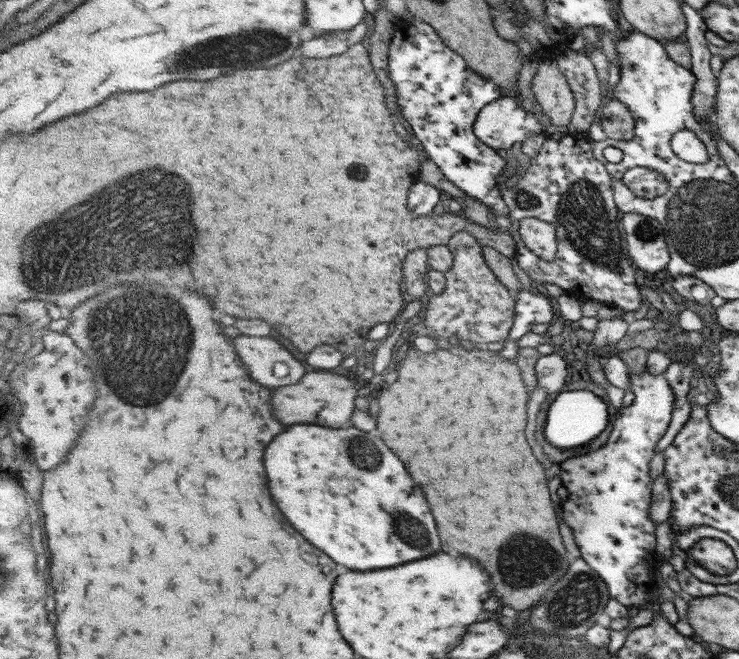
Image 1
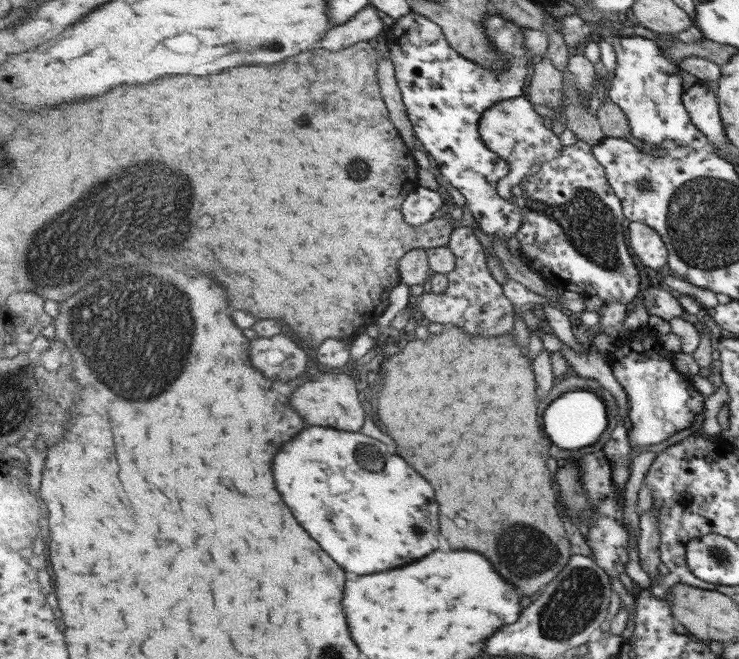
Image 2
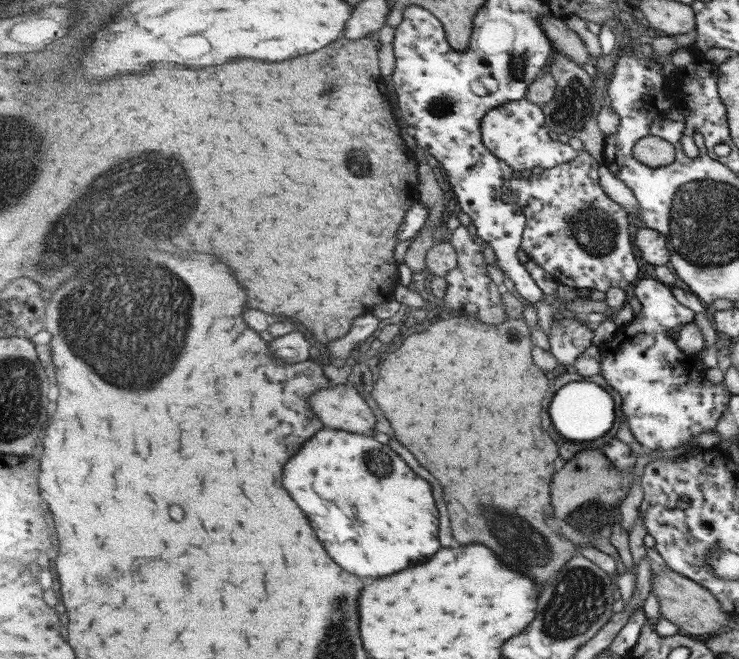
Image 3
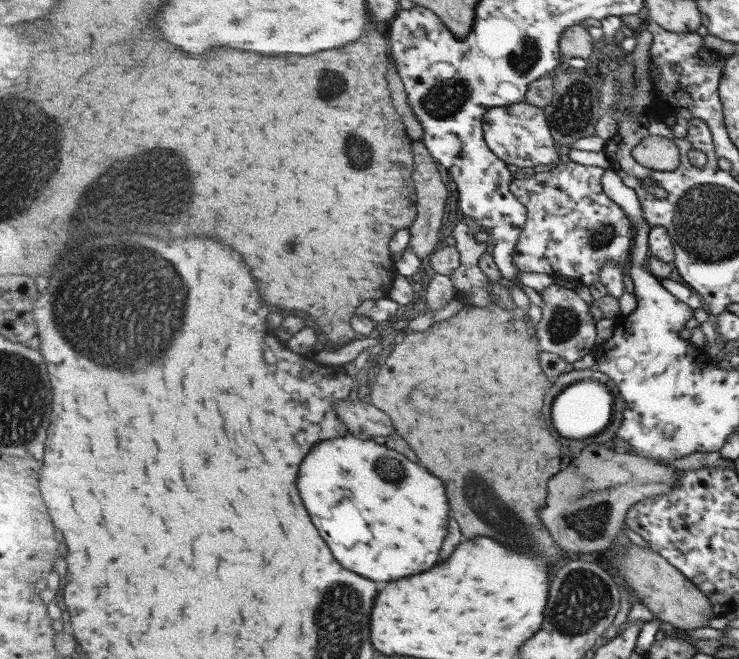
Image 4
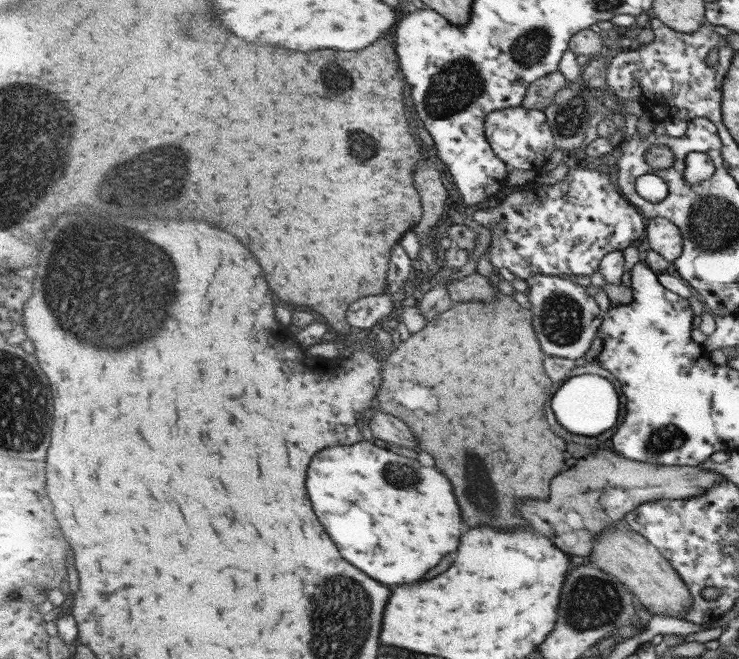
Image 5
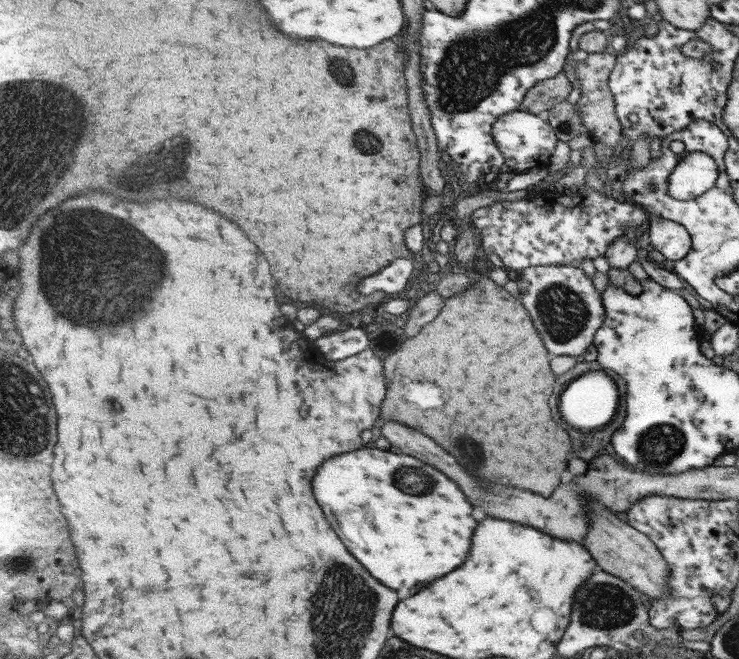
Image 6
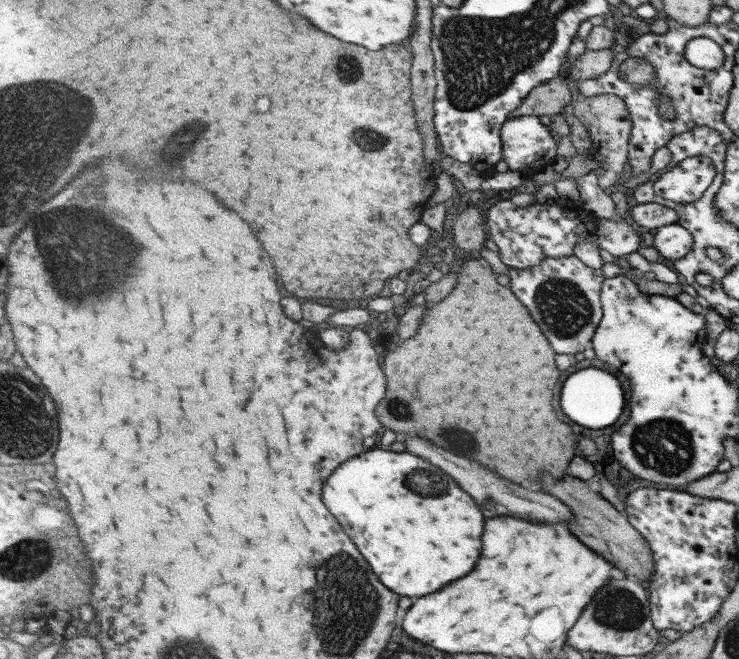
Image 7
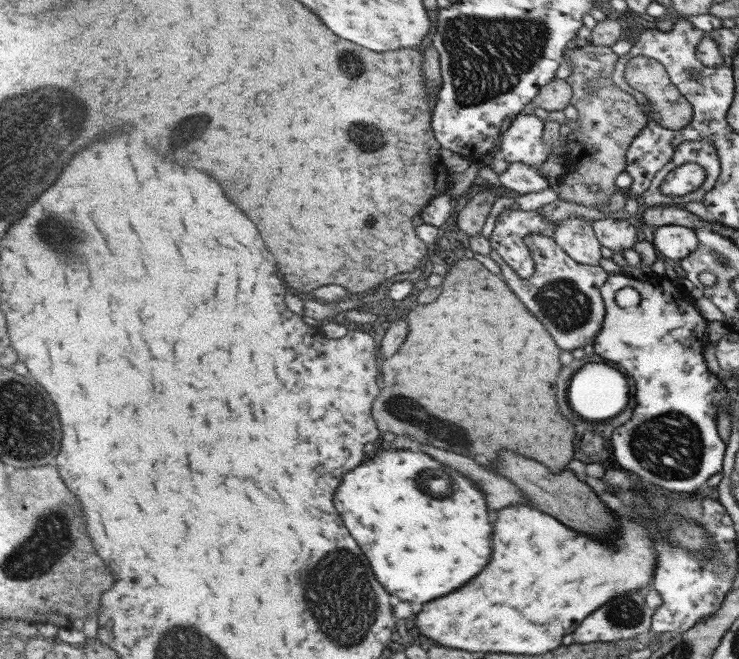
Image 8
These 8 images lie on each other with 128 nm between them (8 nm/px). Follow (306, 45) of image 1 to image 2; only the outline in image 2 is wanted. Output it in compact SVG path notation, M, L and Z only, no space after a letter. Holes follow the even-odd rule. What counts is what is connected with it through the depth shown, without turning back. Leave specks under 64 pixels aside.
M373 5L358 12L346 24L335 26L327 34L327 40L323 40L323 48L327 50L341 50L361 41L373 42L376 36L386 32L383 24L382 12Z

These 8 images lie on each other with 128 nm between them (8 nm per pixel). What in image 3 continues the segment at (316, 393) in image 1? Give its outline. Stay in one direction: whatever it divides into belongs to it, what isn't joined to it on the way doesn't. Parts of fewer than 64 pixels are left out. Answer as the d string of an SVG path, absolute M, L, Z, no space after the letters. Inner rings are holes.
M349 384L317 392L315 412L319 412L319 418L329 428L339 428L355 434L367 434L377 424L373 408Z

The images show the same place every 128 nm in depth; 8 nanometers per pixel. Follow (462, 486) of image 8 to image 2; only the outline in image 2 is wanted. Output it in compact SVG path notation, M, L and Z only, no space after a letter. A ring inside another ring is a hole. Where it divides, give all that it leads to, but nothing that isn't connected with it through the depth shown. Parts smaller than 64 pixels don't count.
M311 426L307 432L295 436L283 452L275 458L275 478L279 480L279 492L287 500L289 508L303 520L303 528L323 544L323 550L333 556L337 564L355 572L359 576L385 572L391 568L413 564L419 558L435 552L439 542L439 504L435 498L433 486L411 468L401 456L391 454L389 446L381 440L365 436L361 432L343 432L335 428Z

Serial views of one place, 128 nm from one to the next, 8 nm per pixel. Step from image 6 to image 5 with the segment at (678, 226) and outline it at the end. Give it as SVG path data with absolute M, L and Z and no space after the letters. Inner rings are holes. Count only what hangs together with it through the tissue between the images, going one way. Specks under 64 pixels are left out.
M661 217L650 219L646 226L645 237L650 248L669 262L674 262L683 254L684 236L679 225L672 220Z

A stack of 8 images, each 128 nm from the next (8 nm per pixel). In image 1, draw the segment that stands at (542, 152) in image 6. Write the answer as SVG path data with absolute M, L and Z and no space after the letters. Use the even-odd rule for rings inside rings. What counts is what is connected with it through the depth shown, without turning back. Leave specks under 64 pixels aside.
M506 93L479 113L474 133L489 147L508 154L517 142L527 142L535 134L545 134L544 124L533 111L521 106L516 93Z

